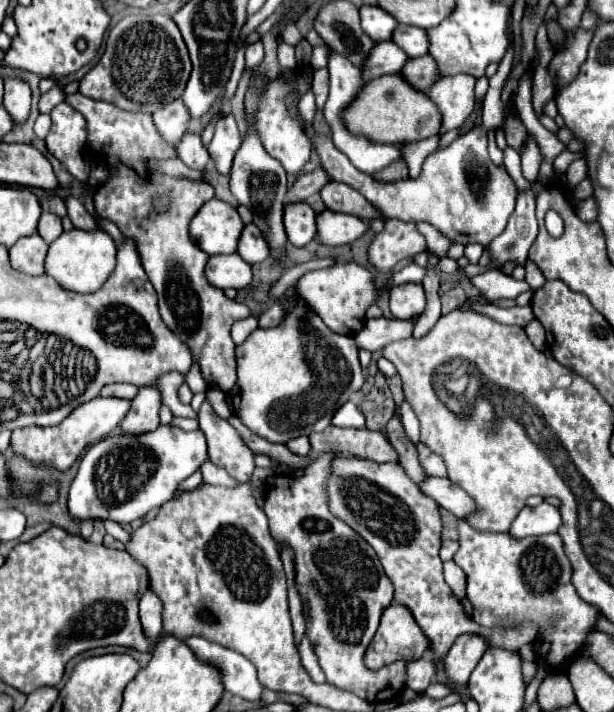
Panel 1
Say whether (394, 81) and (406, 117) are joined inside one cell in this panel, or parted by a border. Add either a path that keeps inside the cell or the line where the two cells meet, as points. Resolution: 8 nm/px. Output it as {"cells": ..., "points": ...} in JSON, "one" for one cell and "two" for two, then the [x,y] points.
{"cells":"one","points":[[407,99]]}

